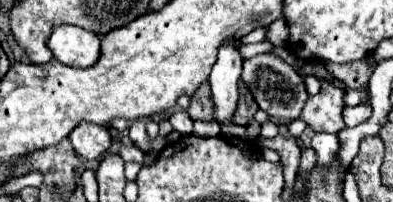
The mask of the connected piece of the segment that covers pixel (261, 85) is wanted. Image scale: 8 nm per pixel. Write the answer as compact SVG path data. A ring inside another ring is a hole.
M259 54L255 58L245 60L241 78L245 80L245 84L253 92L259 108L265 110L269 116L295 120L301 114L301 110L309 98L307 88L305 88L305 80L289 64L285 64L281 58L277 58L275 54Z

